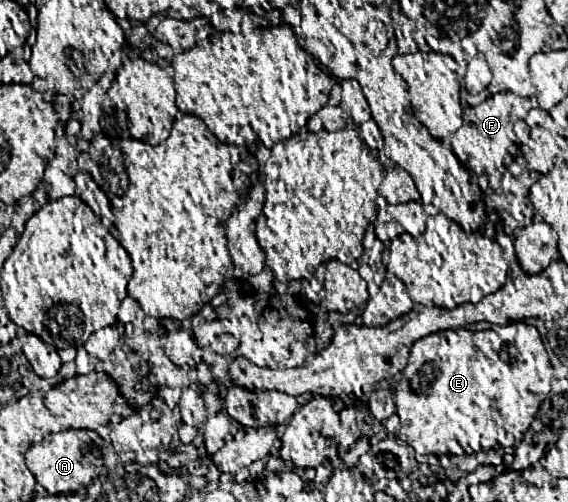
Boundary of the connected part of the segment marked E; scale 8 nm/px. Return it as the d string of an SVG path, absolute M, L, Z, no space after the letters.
M518 321L484 331L430 333L410 347L408 365L394 391L400 435L420 455L462 455L510 447L528 433L550 383L552 365L534 325Z

